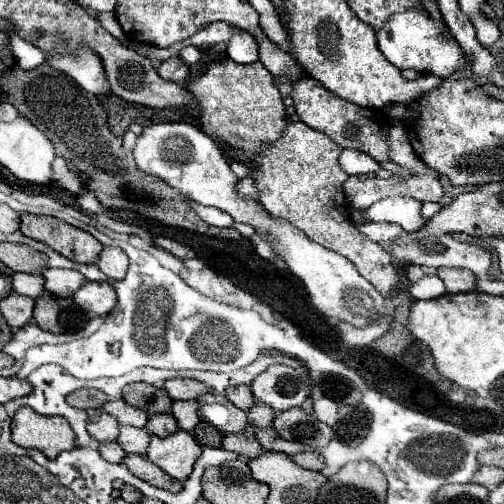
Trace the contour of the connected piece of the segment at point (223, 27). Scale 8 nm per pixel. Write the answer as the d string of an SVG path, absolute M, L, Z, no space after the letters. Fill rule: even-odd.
M214 22L208 28L196 32L194 36L190 36L188 44L198 46L198 48L206 48L206 46L214 46L214 44L220 44L220 42L228 42L230 30L232 30L230 24L226 24L226 22Z

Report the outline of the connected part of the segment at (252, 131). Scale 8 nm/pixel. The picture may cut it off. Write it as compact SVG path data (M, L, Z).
M230 58L210 62L206 70L186 82L186 88L198 98L202 106L202 130L244 150L248 156L260 152L266 144L276 142L288 124L282 94L274 86L274 76L260 64L236 64Z

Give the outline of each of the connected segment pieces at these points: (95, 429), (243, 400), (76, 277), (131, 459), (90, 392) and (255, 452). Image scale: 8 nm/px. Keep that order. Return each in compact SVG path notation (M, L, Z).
M104 410L94 414L90 420L88 420L88 432L92 438L100 440L100 442L106 442L106 440L116 440L118 436L118 420L110 414L106 414Z
M228 386L228 388L226 388L226 398L228 398L234 406L238 406L238 408L242 408L242 410L250 410L252 404L256 402L250 386Z
M48 268L42 272L42 276L46 278L46 290L58 298L72 296L86 280L78 270L58 270L58 268Z
M128 454L128 456L124 458L124 464L128 466L128 470L130 470L134 476L146 480L148 484L152 484L152 486L156 486L156 488L164 488L164 490L168 490L168 492L180 492L180 490L182 490L182 482L170 478L164 470L160 470L158 466L154 466L146 456Z
M82 388L82 390L76 390L68 396L68 400L72 402L72 406L76 408L102 408L104 402L106 402L106 394L100 392L100 390L94 390L94 388Z
M240 432L240 434L228 434L222 442L222 448L232 450L236 454L242 454L246 458L258 458L264 450L260 446L260 442L256 440L254 432Z

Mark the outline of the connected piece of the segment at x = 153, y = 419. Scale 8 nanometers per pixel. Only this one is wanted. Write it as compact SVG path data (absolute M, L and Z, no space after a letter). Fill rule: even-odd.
M154 414L154 416L150 416L146 430L160 438L166 438L178 430L178 422L172 414Z

